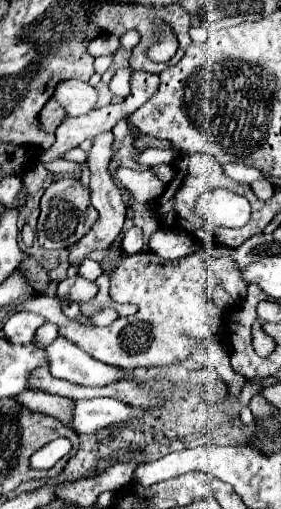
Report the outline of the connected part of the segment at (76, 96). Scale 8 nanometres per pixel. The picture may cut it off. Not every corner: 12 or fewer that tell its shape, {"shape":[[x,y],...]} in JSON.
{"shape":[[67,79],[53,97],[67,115],[89,113],[97,91],[89,83]]}

